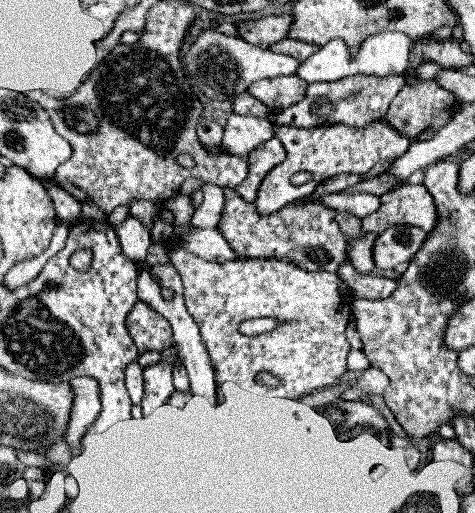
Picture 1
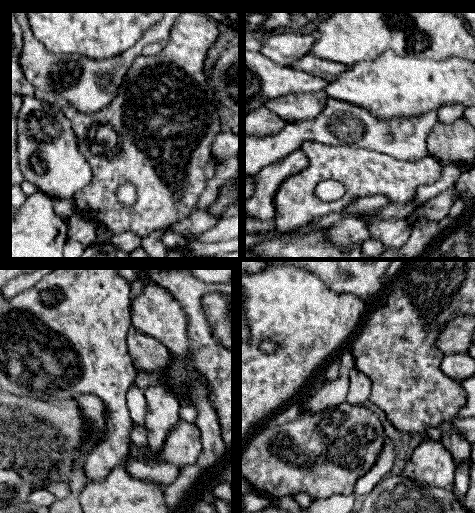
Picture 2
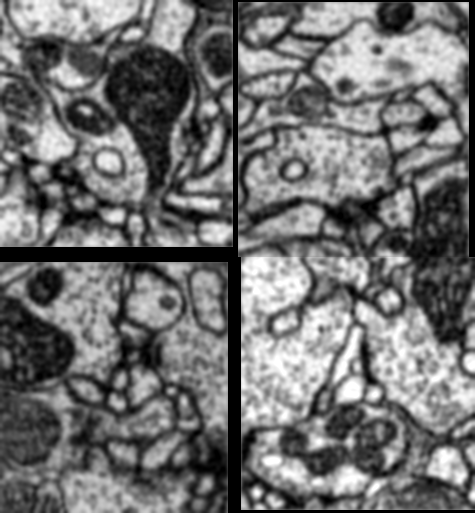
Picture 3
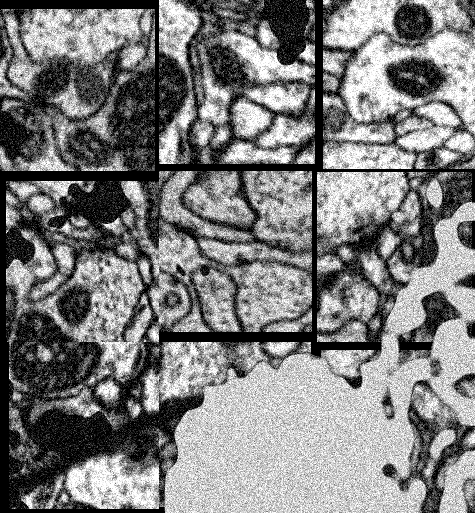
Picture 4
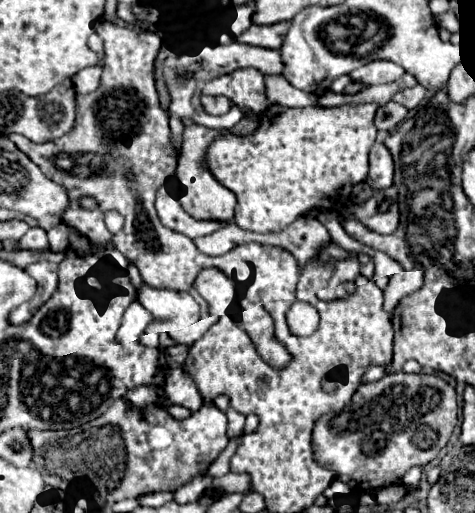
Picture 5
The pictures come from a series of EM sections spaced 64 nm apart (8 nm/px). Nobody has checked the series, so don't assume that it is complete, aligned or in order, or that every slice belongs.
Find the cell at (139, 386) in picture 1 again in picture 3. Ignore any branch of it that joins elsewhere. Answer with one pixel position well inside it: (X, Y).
(121, 377)

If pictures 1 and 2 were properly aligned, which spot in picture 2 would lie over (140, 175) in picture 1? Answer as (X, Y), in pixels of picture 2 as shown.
(149, 198)

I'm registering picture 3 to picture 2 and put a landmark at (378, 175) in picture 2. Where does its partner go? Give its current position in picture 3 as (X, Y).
(335, 151)

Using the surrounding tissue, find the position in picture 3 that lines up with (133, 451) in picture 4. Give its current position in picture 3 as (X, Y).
(137, 487)

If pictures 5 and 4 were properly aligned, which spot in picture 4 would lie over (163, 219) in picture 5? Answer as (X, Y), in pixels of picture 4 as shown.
(168, 210)

